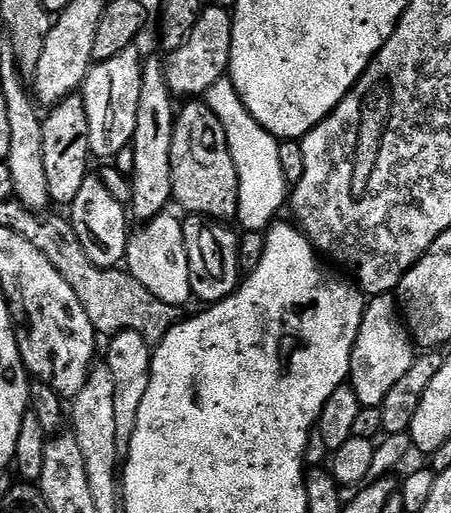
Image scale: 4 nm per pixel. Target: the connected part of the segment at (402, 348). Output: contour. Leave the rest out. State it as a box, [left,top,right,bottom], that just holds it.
[348,293,415,407]

